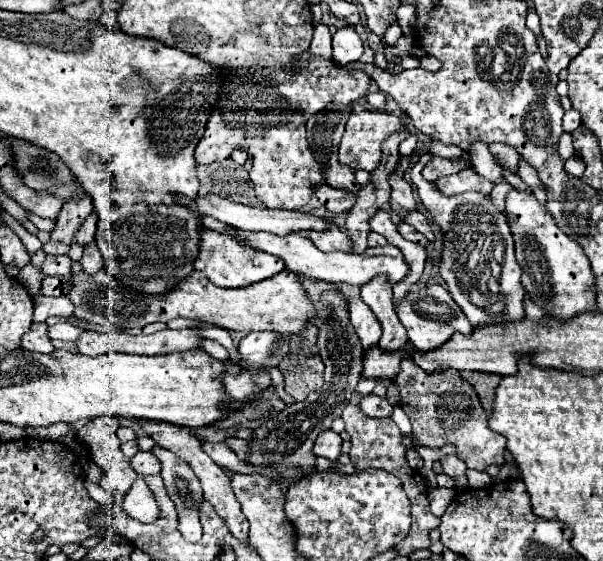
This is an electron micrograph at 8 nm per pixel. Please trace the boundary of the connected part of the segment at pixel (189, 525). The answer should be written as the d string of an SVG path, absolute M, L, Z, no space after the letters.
M158 445L152 447L152 453L158 457L162 465L162 479L168 489L168 497L172 499L178 513L178 529L188 541L198 541L202 537L202 527L198 519L198 503L202 499L202 487L190 465L178 459L172 451L166 451Z

